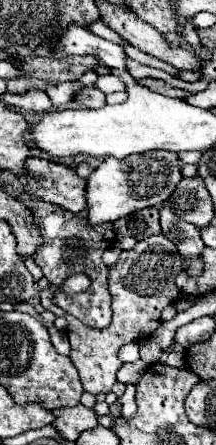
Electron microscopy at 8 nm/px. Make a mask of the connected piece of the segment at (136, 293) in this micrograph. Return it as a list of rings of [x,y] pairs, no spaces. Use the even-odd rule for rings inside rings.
[[[163,234],[159,236],[151,236],[151,238],[145,238],[141,242],[135,244],[135,248],[131,250],[125,250],[121,252],[119,256],[119,262],[115,266],[109,268],[109,292],[111,292],[111,308],[113,308],[113,318],[111,318],[111,324],[107,328],[91,328],[91,326],[85,326],[83,322],[79,322],[75,316],[63,312],[59,306],[53,306],[53,298],[49,296],[49,290],[41,290],[41,304],[51,310],[55,316],[65,316],[69,326],[67,326],[67,338],[69,338],[69,344],[71,344],[71,360],[79,372],[79,378],[81,378],[81,384],[87,392],[91,394],[99,394],[99,392],[111,392],[113,384],[117,382],[115,374],[117,370],[121,368],[121,360],[117,358],[117,350],[119,346],[127,344],[127,342],[141,342],[145,338],[149,338],[155,328],[161,324],[161,310],[169,304],[175,302],[175,298],[179,298],[179,288],[175,286],[175,274],[179,274],[179,270],[183,270],[183,258],[179,256],[177,252],[177,246],[167,240]]]

